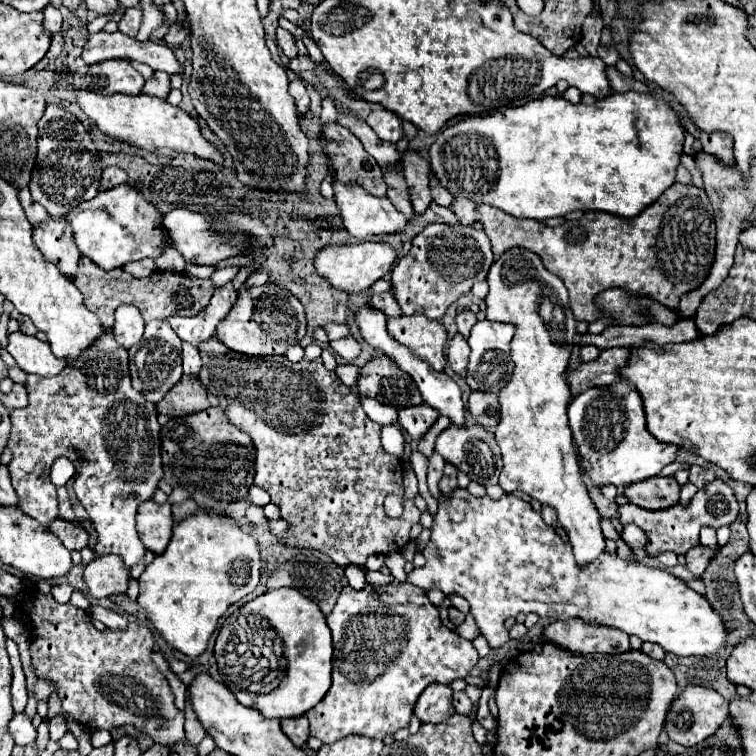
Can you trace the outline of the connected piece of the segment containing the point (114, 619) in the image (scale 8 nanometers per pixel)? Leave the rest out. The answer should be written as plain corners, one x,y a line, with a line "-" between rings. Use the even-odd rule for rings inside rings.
92,607
92,619
102,621
112,631
128,627
128,619
124,615
118,615
118,613
114,613
110,609
104,609
104,607

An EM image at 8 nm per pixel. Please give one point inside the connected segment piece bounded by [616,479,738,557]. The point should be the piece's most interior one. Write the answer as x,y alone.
676,529

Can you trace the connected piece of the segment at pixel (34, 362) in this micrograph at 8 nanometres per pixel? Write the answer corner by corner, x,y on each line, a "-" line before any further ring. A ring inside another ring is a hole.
22,331
8,335
8,347
6,349
16,359
18,367
26,373
36,373
42,377
54,377
66,367
66,363
62,359
54,357
54,353
46,341
30,337

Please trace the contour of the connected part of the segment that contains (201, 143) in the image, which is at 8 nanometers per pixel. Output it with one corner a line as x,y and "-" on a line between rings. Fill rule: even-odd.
78,89
76,101
80,109
92,119
92,123
102,133
106,133
116,141
124,141
132,147
138,147
156,155
176,157
178,153
194,153
198,157
222,163
222,155
202,137
196,119
184,113
180,107
170,105
164,99
156,99
142,93
140,95
122,95
122,93
102,95
88,89

